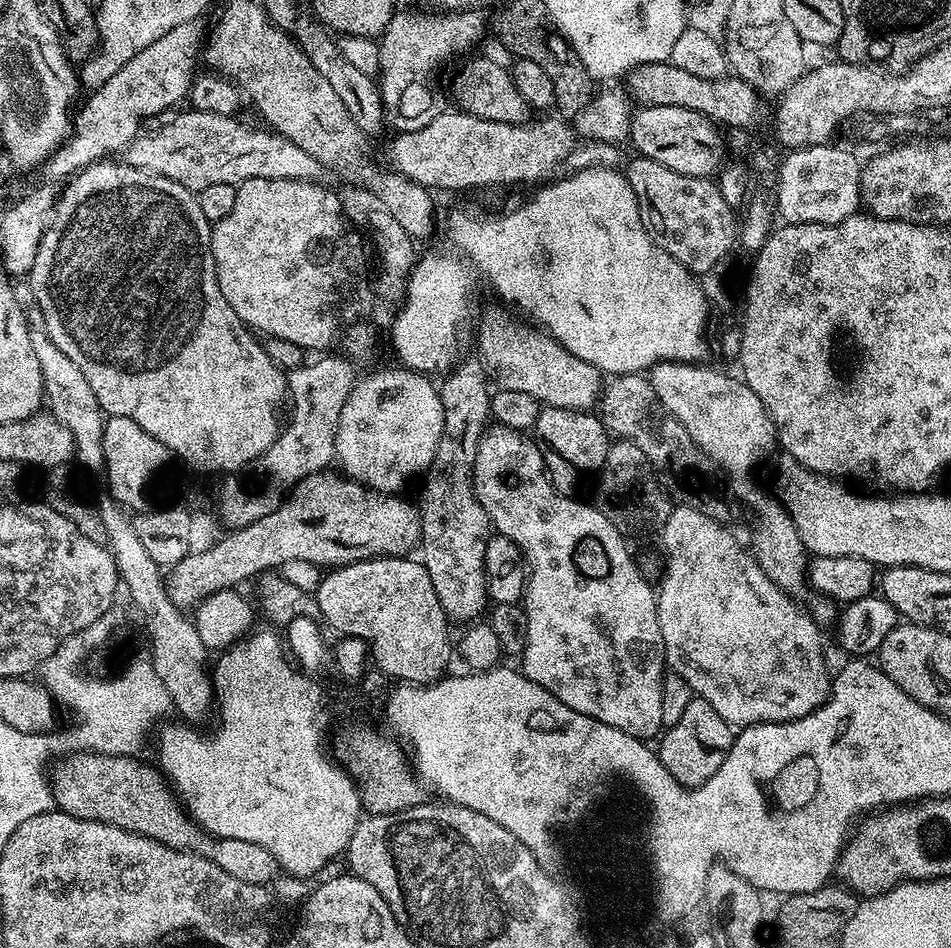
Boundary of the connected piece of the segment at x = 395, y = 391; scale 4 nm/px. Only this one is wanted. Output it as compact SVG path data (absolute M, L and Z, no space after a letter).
M395 366L384 368L381 372L361 375L353 384L345 405L341 408L336 424L335 463L346 477L359 481L376 492L399 493L411 476L419 477L431 462L434 448L443 428L443 408L440 401L440 389L431 384L423 372L414 372L411 368Z

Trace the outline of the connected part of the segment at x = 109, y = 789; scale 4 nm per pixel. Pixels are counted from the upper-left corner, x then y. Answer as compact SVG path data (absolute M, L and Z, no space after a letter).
M93 752L69 753L57 759L53 763L54 768L51 767L50 770L50 783L55 807L72 817L110 823L120 829L126 829L128 832L138 833L140 836L162 842L172 849L192 852L196 856L205 857L230 874L232 878L246 882L248 885L271 883L273 877L279 873L280 867L265 847L258 846L254 842L245 842L242 839L218 839L215 836L209 836L185 812L181 801L165 777L153 765L150 767L140 761L142 760L137 760L135 757L110 756Z

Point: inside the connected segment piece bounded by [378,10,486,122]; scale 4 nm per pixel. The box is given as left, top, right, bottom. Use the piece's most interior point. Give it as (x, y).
(414, 43)

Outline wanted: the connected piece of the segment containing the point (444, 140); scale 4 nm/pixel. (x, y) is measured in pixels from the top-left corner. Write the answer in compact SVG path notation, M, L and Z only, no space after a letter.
M456 108L427 119L415 130L401 131L386 148L393 171L429 190L466 190L534 182L566 164L569 171L592 167L617 167L620 154L614 144L581 141L561 117L535 119L531 124L492 122Z

